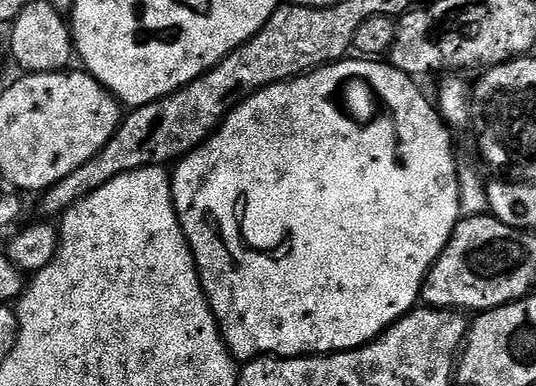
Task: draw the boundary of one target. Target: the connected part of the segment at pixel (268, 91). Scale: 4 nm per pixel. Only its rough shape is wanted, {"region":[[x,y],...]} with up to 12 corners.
{"region":[[413,76],[271,83],[175,164],[237,361],[380,338],[460,222]]}

